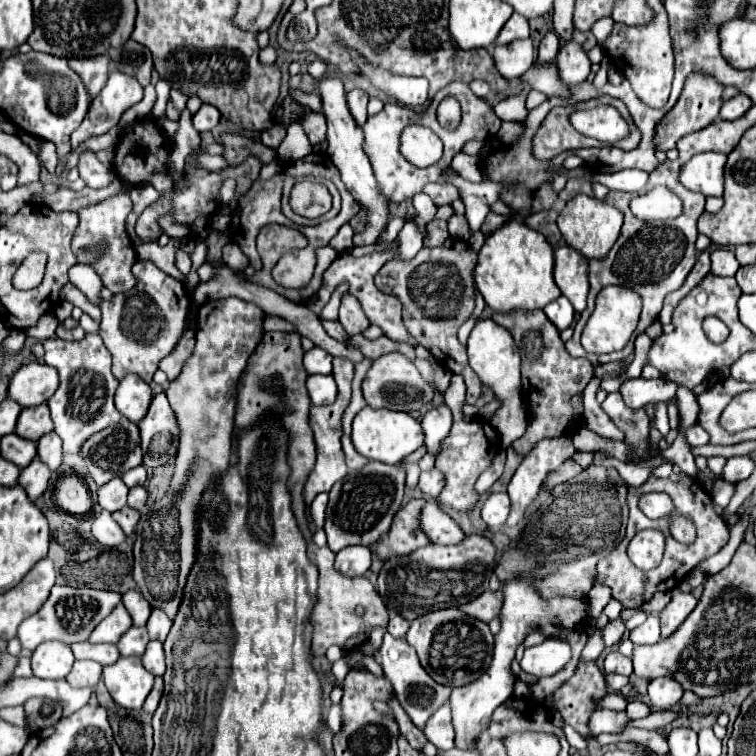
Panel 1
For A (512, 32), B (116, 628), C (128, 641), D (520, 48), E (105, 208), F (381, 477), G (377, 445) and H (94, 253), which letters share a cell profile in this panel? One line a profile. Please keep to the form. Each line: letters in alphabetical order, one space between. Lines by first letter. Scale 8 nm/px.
A
B
C
D
E H
F
G

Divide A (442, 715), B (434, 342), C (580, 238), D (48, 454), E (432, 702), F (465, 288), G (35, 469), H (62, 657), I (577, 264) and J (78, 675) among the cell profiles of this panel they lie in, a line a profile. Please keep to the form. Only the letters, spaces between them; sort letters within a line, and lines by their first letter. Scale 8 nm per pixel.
A
B F
C
D
E
G
H
I
J

